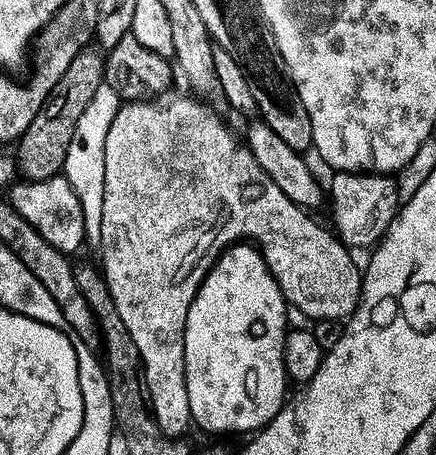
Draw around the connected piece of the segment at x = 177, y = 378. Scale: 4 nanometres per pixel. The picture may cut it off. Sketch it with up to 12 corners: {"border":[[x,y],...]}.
{"border":[[199,97],[121,105],[102,273],[167,438],[186,320],[255,244],[313,323],[361,267]]}

